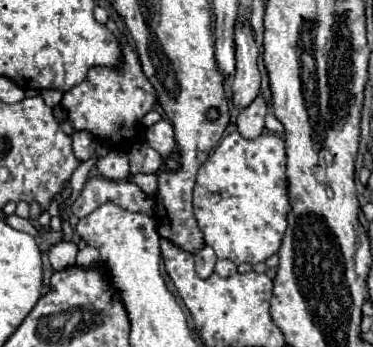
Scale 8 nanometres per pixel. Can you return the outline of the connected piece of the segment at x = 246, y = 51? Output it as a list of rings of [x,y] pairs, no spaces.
[[[238,23],[234,29],[236,41],[236,75],[232,81],[232,101],[238,109],[248,107],[260,91],[258,71],[258,47],[252,37],[252,29],[246,23]]]

